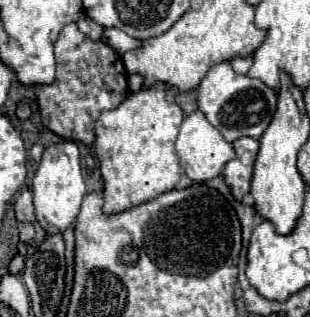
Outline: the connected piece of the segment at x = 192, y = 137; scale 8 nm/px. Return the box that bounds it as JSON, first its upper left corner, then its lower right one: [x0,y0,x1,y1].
[177,110,235,182]

